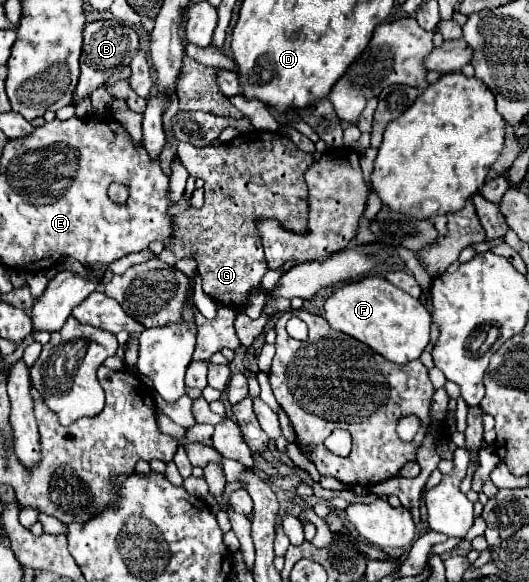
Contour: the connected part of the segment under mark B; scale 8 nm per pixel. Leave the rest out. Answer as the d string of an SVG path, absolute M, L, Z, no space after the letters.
M98 20L84 26L84 48L80 56L80 80L74 90L72 104L88 98L96 88L104 86L110 76L120 72L130 64L132 56L138 52L138 34L130 26L122 26L122 22L114 20Z

